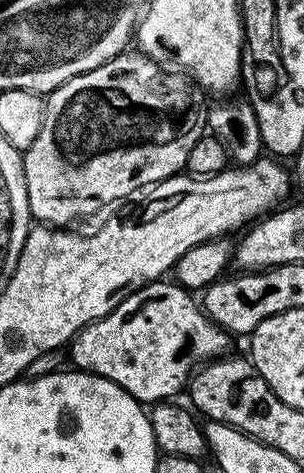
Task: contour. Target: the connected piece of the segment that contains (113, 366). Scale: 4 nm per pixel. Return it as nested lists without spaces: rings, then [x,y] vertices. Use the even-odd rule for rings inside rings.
[[[166,279],[130,293],[111,313],[85,325],[74,336],[68,346],[73,368],[108,379],[143,403],[177,398],[174,396],[187,388],[195,370],[221,358],[232,341],[231,334],[207,317],[201,304],[190,297],[181,285]]]

